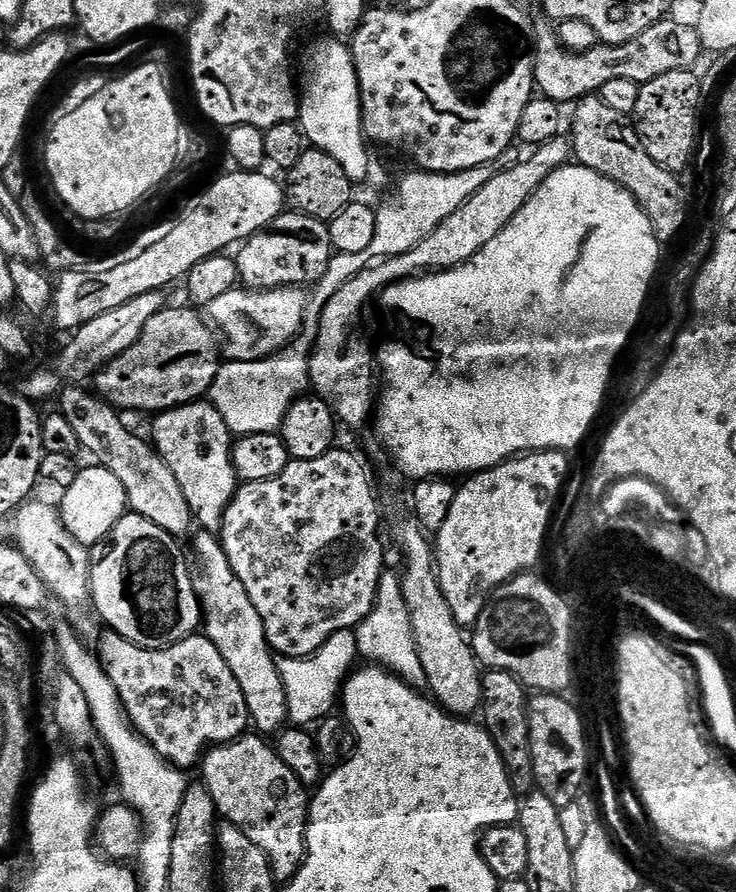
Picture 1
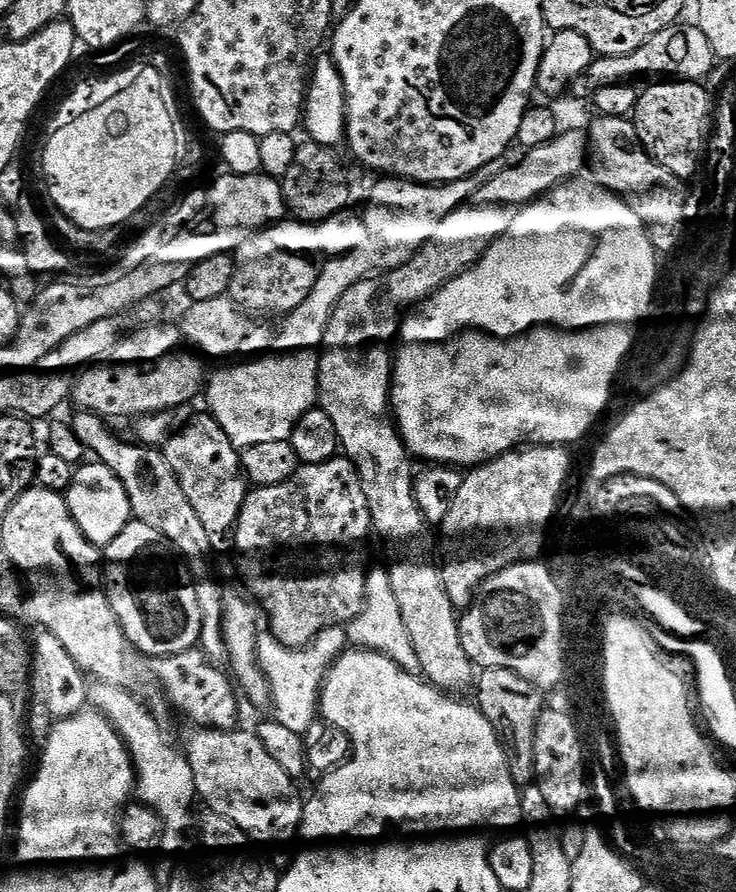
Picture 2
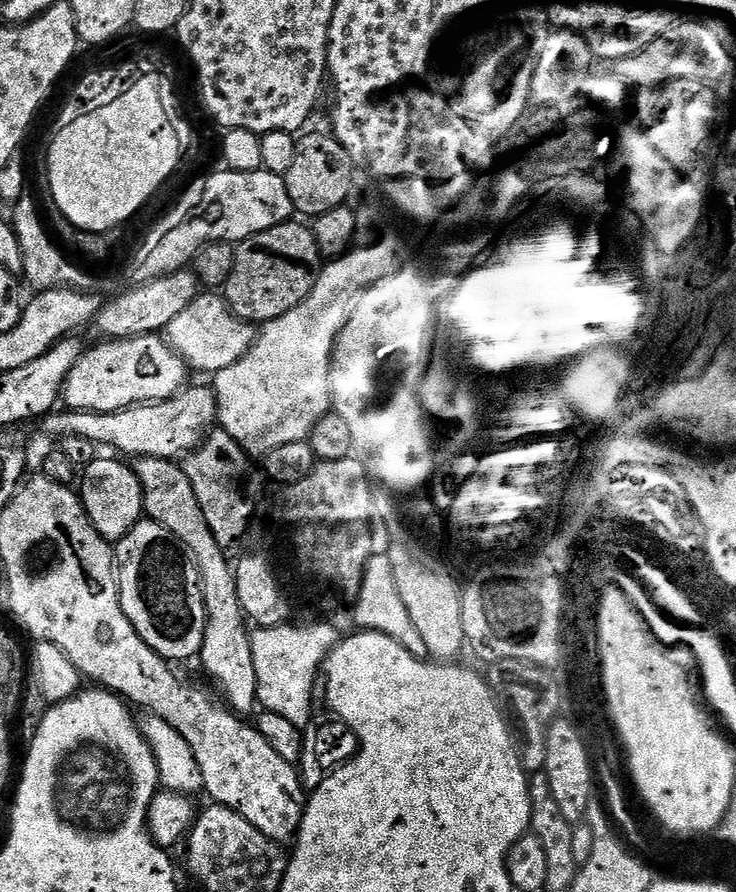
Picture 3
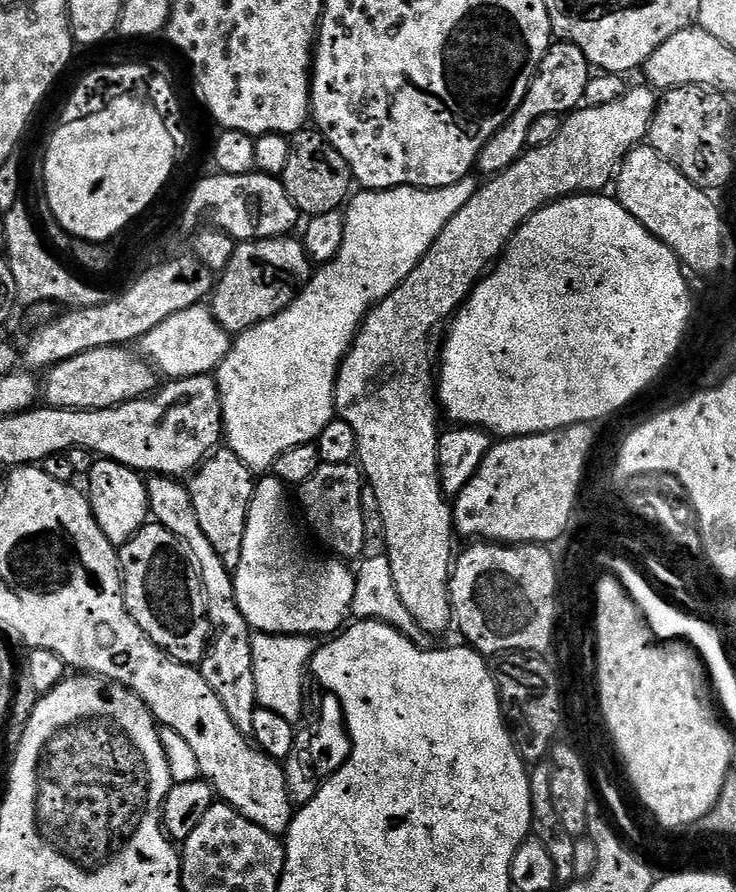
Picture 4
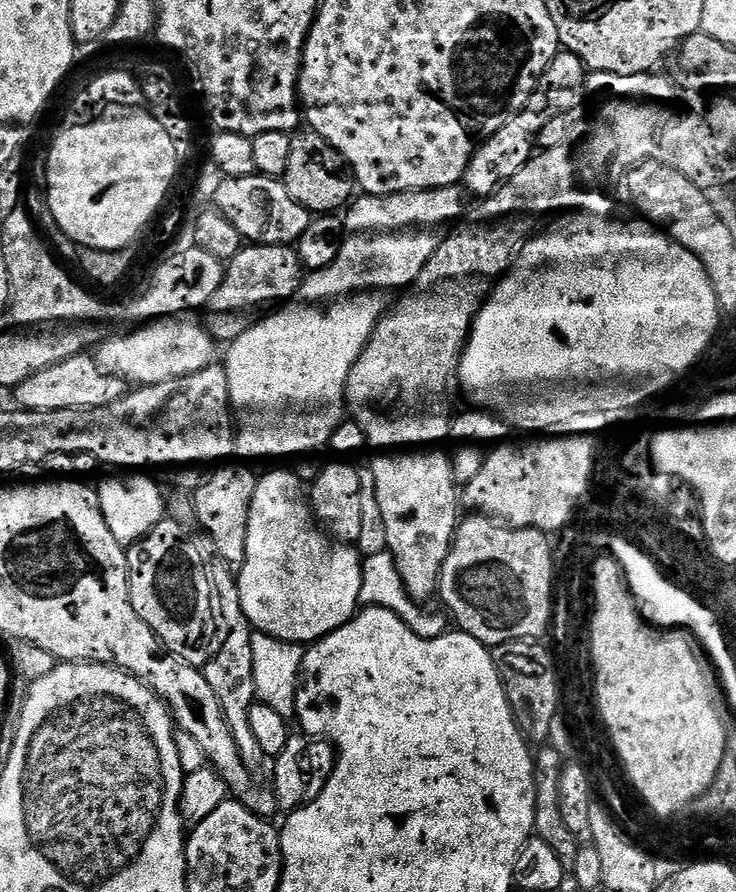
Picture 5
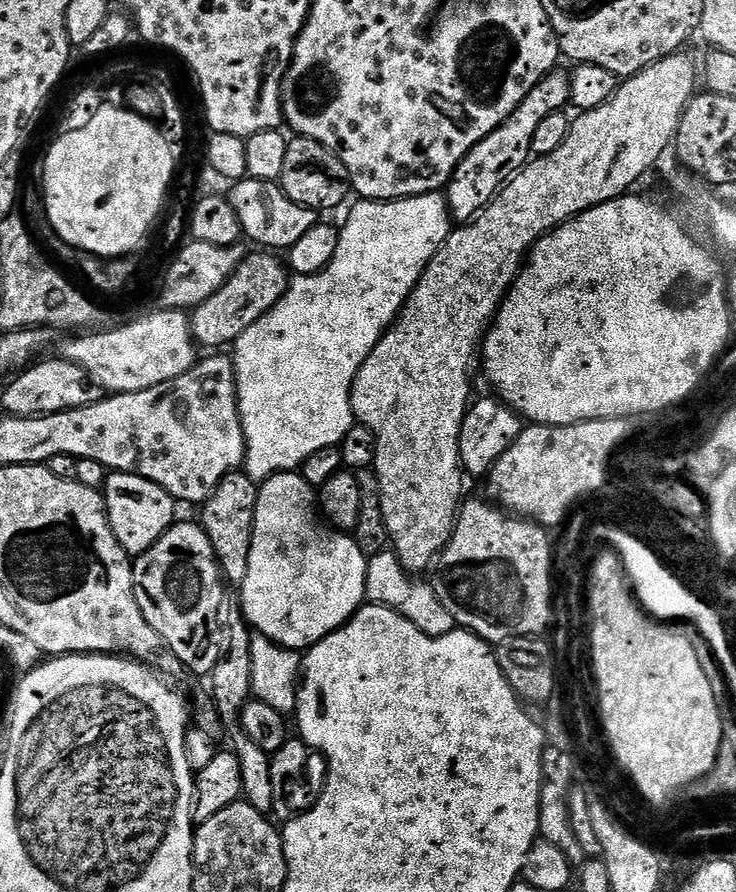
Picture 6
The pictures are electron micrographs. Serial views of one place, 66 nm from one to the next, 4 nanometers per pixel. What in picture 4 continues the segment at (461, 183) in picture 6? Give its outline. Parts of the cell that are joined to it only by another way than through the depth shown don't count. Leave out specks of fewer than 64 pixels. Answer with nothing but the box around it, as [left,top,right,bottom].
[475,42,590,178]

